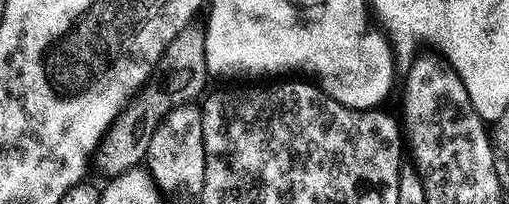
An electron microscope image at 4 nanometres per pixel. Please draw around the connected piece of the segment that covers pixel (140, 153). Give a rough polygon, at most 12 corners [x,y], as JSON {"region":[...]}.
{"region":[[187,26],[95,152],[111,180],[143,163],[160,121],[210,82],[204,31]]}

